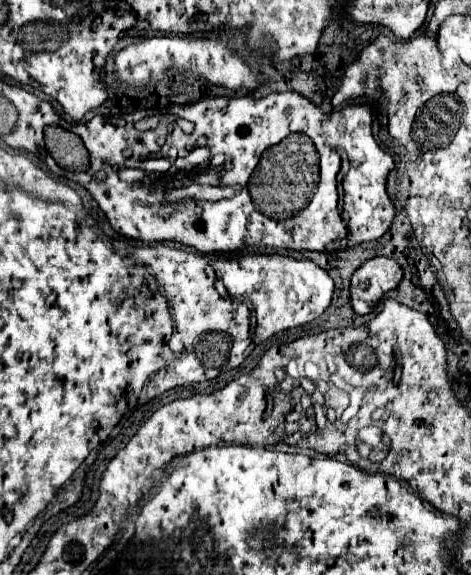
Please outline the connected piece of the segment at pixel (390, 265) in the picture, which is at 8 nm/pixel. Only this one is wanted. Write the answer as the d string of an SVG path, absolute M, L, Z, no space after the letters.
M387 256L367 260L351 278L351 308L357 314L369 314L381 296L399 286L403 278L401 266Z

